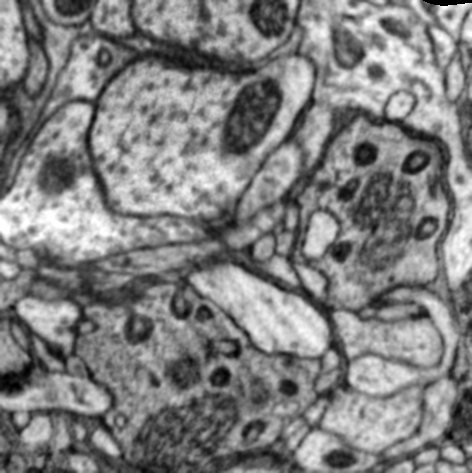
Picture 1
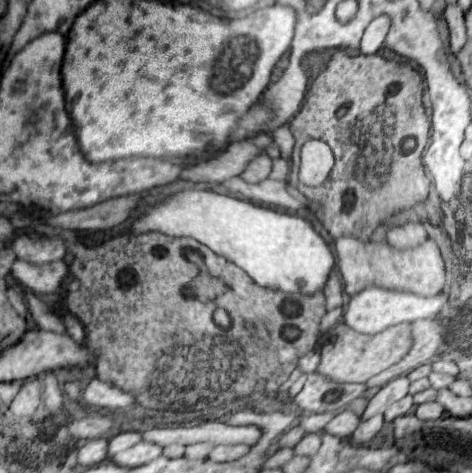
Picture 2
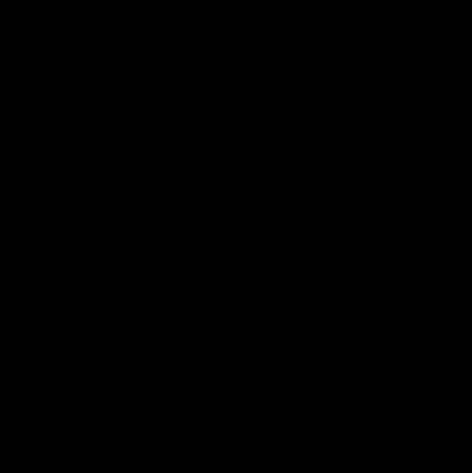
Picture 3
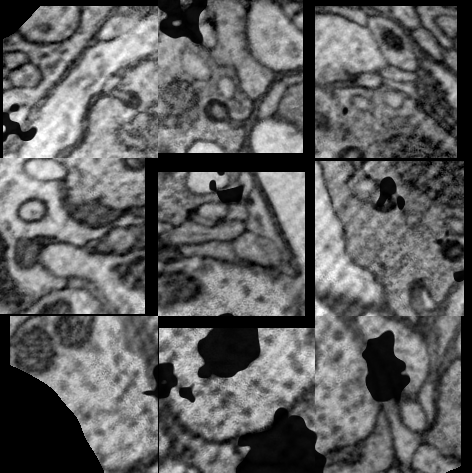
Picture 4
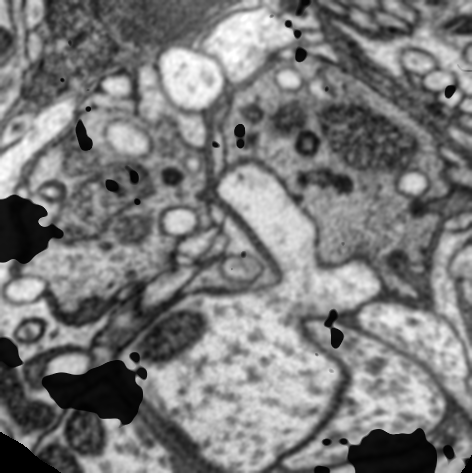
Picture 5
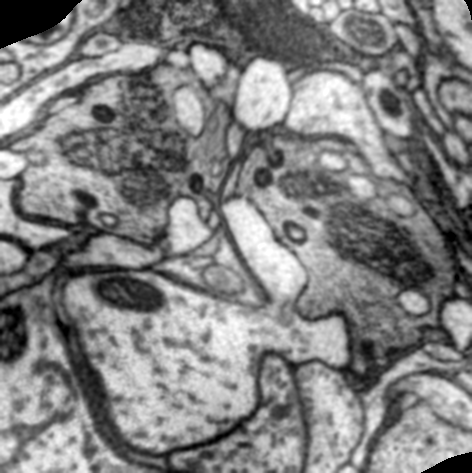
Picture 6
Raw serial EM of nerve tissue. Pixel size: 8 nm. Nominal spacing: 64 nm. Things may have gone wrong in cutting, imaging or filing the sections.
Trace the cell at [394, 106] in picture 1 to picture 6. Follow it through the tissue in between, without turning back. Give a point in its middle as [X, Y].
[0, 161]

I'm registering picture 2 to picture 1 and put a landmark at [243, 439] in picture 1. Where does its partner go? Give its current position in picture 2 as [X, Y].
[256, 382]

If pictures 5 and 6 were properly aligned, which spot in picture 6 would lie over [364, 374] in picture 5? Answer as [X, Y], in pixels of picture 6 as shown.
[267, 412]

